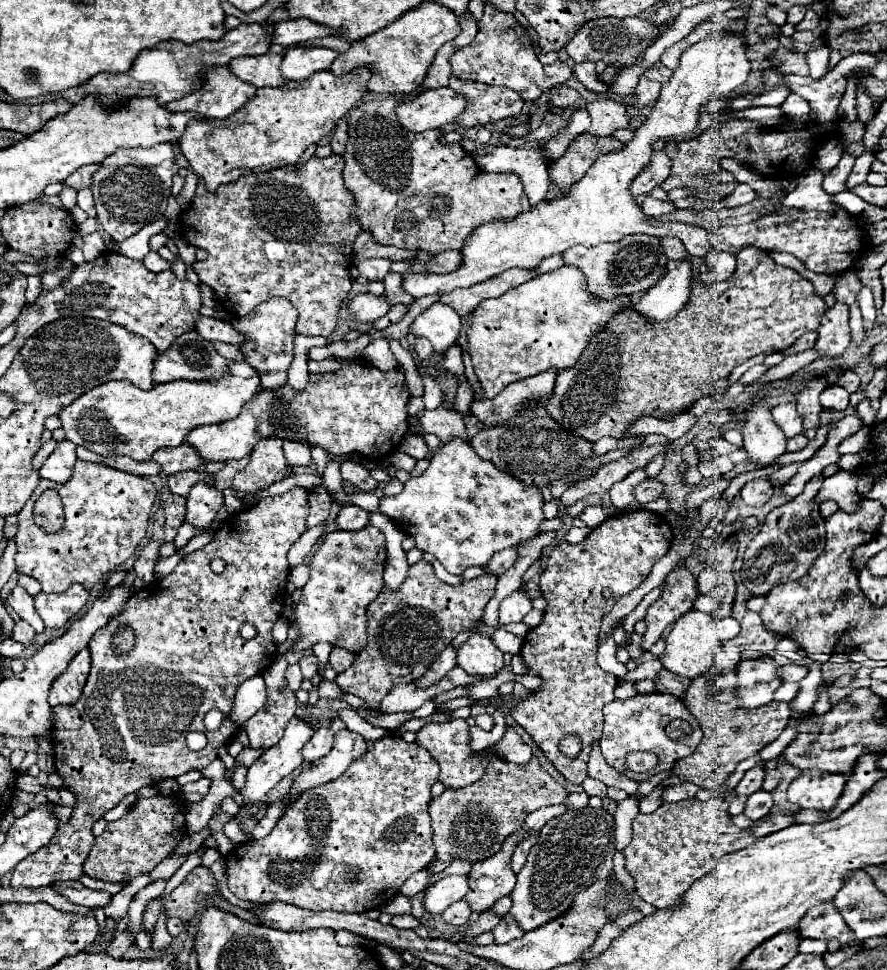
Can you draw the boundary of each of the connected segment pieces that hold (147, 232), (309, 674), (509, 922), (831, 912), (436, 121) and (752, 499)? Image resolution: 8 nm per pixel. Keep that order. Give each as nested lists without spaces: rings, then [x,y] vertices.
[[[168,217],[158,219],[156,223],[150,223],[148,227],[142,227],[140,233],[136,233],[130,239],[122,241],[114,251],[122,253],[122,255],[128,255],[132,259],[142,259],[144,255],[150,253],[150,245],[148,245],[150,237],[154,237],[156,233],[162,233],[166,227],[168,227]]]
[[[304,655],[300,659],[300,669],[302,669],[304,679],[312,679],[316,675],[316,669],[318,669],[318,659],[314,655]]]
[[[508,913],[508,915],[504,915],[504,917],[500,919],[500,923],[494,927],[492,933],[494,933],[496,943],[508,943],[508,941],[512,941],[512,939],[522,937],[526,931],[520,931],[520,925],[518,925],[516,919],[512,919],[512,915]]]
[[[832,901],[812,907],[812,911],[808,911],[808,915],[804,915],[804,919],[798,923],[798,931],[800,937],[812,937],[824,941],[836,939],[840,941],[842,949],[850,947],[848,943],[854,941],[852,929],[844,923],[842,915],[836,911]]]
[[[450,87],[428,89],[400,103],[396,107],[396,119],[404,129],[420,133],[452,123],[464,111],[464,105],[466,99]]]
[[[754,479],[754,481],[748,481],[742,491],[740,491],[740,497],[744,503],[748,505],[754,505],[754,507],[762,507],[774,493],[774,487],[764,481],[764,479]]]

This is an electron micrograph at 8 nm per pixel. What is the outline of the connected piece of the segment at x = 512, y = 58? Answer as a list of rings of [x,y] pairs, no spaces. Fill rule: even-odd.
[[[486,3],[484,17],[478,23],[478,33],[472,39],[470,45],[456,51],[450,59],[452,73],[460,79],[472,79],[486,85],[502,85],[512,91],[516,91],[524,101],[538,99],[544,91],[568,81],[572,77],[572,69],[556,59],[552,65],[540,63],[538,55],[534,53],[534,47],[530,45],[528,35],[524,29],[516,23],[512,13],[496,11],[490,3]]]

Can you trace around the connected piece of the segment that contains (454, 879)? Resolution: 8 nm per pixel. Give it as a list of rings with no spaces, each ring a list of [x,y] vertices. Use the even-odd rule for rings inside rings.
[[[450,875],[440,879],[426,891],[424,909],[428,913],[442,913],[448,905],[460,901],[468,893],[468,875]]]

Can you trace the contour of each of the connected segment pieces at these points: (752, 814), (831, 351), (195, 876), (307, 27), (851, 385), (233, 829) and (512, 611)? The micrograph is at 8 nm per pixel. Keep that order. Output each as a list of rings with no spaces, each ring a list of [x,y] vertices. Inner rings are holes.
[[[760,789],[760,791],[756,791],[756,793],[752,793],[752,795],[748,797],[748,801],[746,801],[746,809],[744,809],[744,815],[746,815],[748,819],[752,819],[752,821],[758,821],[758,819],[762,819],[764,815],[770,813],[772,805],[774,805],[772,795]]]
[[[836,303],[822,317],[822,325],[818,331],[818,341],[814,351],[818,357],[840,357],[850,345],[850,327],[848,327],[848,305]]]
[[[210,867],[192,869],[184,881],[166,897],[156,897],[146,903],[144,909],[144,931],[154,937],[156,919],[164,913],[166,917],[180,917],[184,921],[192,921],[202,913],[204,907],[218,907],[226,901],[220,893],[220,885],[210,871]]]
[[[296,19],[296,21],[282,21],[282,23],[276,23],[272,27],[272,43],[280,43],[284,47],[288,45],[294,45],[294,43],[302,43],[302,41],[308,41],[308,39],[316,39],[316,37],[326,37],[326,35],[334,35],[336,31],[324,27],[324,25],[318,25],[318,23],[312,23],[308,19]]]
[[[844,371],[838,379],[838,385],[842,385],[848,393],[854,393],[854,391],[860,389],[860,377],[854,371]]]
[[[234,815],[230,821],[224,823],[224,833],[232,839],[234,845],[240,845],[242,841],[246,841],[246,837],[242,835],[242,823],[238,819],[240,819],[240,815]]]
[[[526,589],[514,591],[512,595],[508,595],[508,599],[504,599],[504,603],[500,603],[500,625],[510,623],[510,621],[522,621],[522,617],[532,609],[532,601],[526,593]]]

